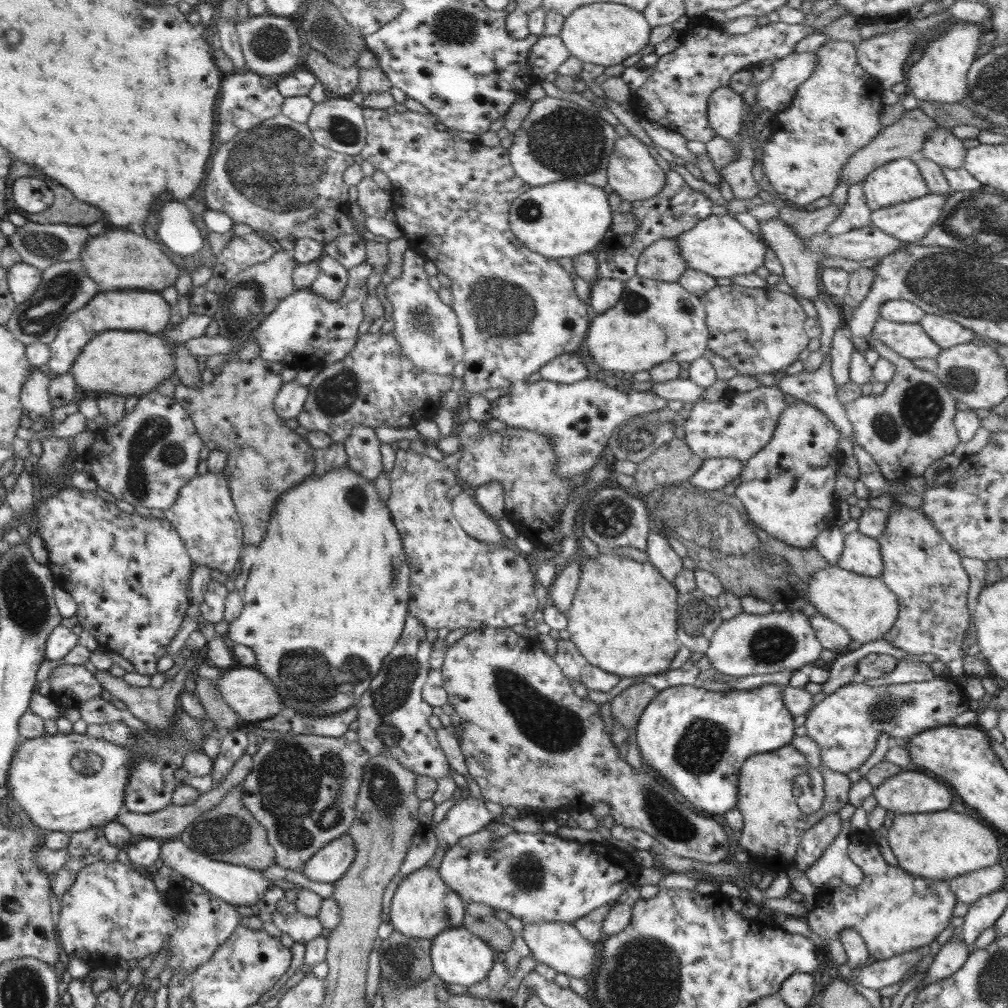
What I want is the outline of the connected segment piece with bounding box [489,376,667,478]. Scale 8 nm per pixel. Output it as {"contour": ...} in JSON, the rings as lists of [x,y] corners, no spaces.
{"contour":[[[586,378],[574,382],[574,384],[558,384],[550,380],[540,379],[534,383],[524,382],[521,387],[503,392],[500,397],[493,402],[492,416],[506,423],[508,427],[518,427],[532,431],[542,431],[550,437],[557,457],[557,474],[565,478],[582,476],[588,474],[599,457],[602,457],[603,450],[607,446],[612,430],[624,420],[629,420],[633,416],[647,414],[666,408],[667,400],[656,396],[651,391],[637,392],[626,389],[620,392],[617,388],[609,387],[599,378]]]}

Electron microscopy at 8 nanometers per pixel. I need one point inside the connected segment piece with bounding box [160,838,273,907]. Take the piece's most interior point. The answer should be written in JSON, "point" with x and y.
{"point":[239,885]}

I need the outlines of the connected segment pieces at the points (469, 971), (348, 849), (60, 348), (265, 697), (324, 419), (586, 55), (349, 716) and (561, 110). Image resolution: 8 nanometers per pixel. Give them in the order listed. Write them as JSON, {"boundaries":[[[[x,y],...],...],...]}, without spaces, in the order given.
{"boundaries":[[[[463,927],[443,930],[431,942],[433,974],[438,976],[444,984],[460,984],[460,986],[470,987],[472,984],[486,980],[498,956],[486,942]]],[[[346,833],[318,849],[308,862],[304,863],[302,873],[312,882],[332,884],[344,876],[355,856],[354,842]]],[[[116,290],[116,292],[98,292],[83,307],[69,314],[58,328],[55,339],[47,344],[50,359],[44,368],[47,372],[63,375],[72,370],[72,364],[80,355],[82,347],[102,331],[136,331],[148,334],[161,334],[169,326],[170,305],[159,293],[136,290]]],[[[254,666],[226,670],[214,682],[222,698],[242,720],[261,721],[285,712],[276,688]]],[[[394,331],[373,334],[368,332],[360,336],[352,352],[342,360],[320,367],[320,372],[307,386],[308,398],[303,404],[304,409],[296,418],[298,424],[309,431],[325,432],[334,443],[343,444],[354,426],[368,426],[373,429],[390,426],[390,428],[400,429],[414,427],[420,419],[433,420],[440,406],[440,396],[452,390],[452,382],[454,382],[453,375],[439,375],[424,371],[402,355]]],[[[595,3],[578,8],[564,20],[559,38],[569,54],[583,63],[614,66],[637,54],[649,44],[652,28],[636,10],[617,3]]],[[[356,707],[348,708],[344,712],[336,712],[330,716],[304,716],[304,714],[291,714],[290,725],[294,735],[306,734],[339,738],[348,732],[349,725],[356,720],[358,712]]],[[[545,98],[533,102],[530,113],[522,120],[508,149],[514,172],[531,187],[544,186],[560,180],[572,180],[604,188],[608,184],[608,160],[612,156],[618,133],[595,110],[586,110],[558,98]]]]}

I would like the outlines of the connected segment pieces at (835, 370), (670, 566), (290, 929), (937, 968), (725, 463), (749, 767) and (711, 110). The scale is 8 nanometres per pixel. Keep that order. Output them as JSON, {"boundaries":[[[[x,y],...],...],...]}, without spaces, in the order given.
{"boundaries":[[[[845,326],[836,327],[832,348],[830,348],[830,358],[832,358],[831,375],[833,376],[836,388],[844,386],[847,382],[851,382],[849,378],[849,366],[852,353],[855,350],[851,336],[845,330]]],[[[654,530],[648,533],[647,544],[645,552],[650,558],[648,562],[658,569],[665,580],[673,583],[680,569],[684,567],[678,551],[668,543],[667,537]]],[[[276,910],[272,913],[272,920],[283,934],[303,944],[319,938],[324,929],[317,917],[307,917],[298,912],[284,915]]],[[[964,942],[944,944],[922,980],[925,986],[955,974],[966,963],[969,952]]],[[[708,458],[688,483],[700,491],[721,491],[743,473],[745,464],[736,458]]],[[[791,744],[775,751],[752,754],[743,761],[740,768],[738,802],[735,808],[742,812],[744,824],[738,842],[753,862],[766,869],[779,871],[785,868],[787,860],[792,863],[803,834],[828,813],[838,813],[849,802],[852,783],[850,776],[832,772],[821,764],[819,768],[824,780],[824,800],[816,812],[804,814],[796,804],[793,782],[796,776],[808,772],[808,768],[809,762]]],[[[729,86],[718,87],[712,92],[708,100],[707,116],[716,136],[735,140],[735,136],[741,131],[746,100],[745,96],[734,92]]]]}

